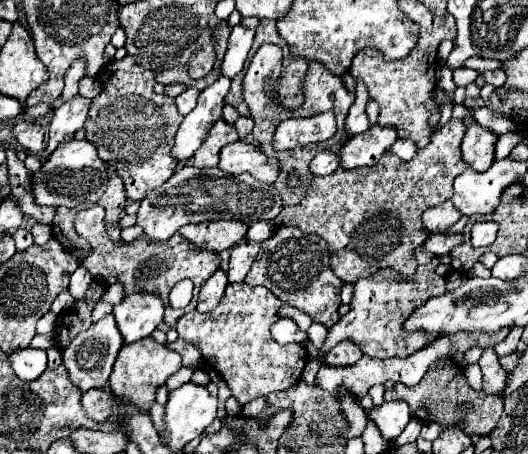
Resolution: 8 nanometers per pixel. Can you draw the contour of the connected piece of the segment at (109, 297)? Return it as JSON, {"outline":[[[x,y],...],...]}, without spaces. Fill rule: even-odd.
{"outline":[[[115,283],[105,291],[103,297],[101,297],[101,301],[107,301],[107,303],[119,303],[123,297],[125,297],[123,286],[120,283]]]}

